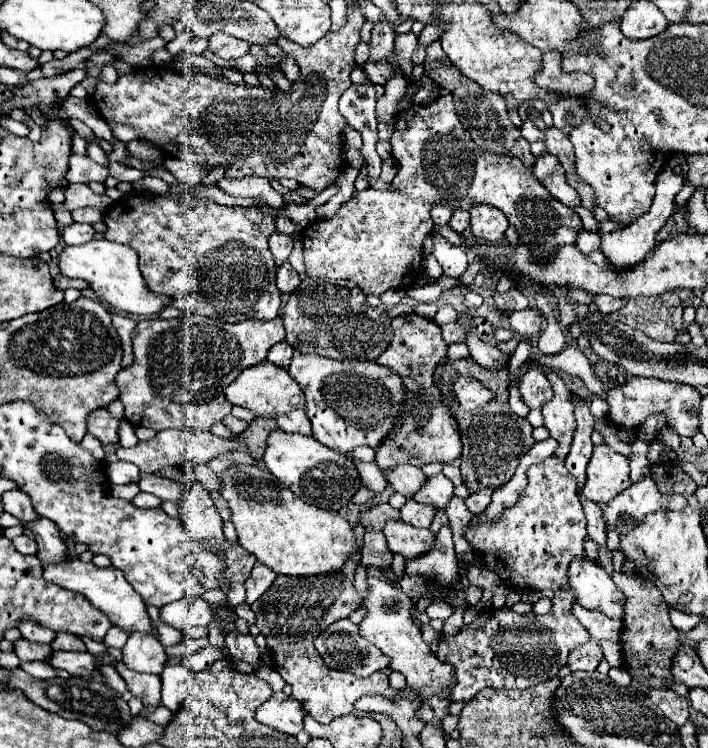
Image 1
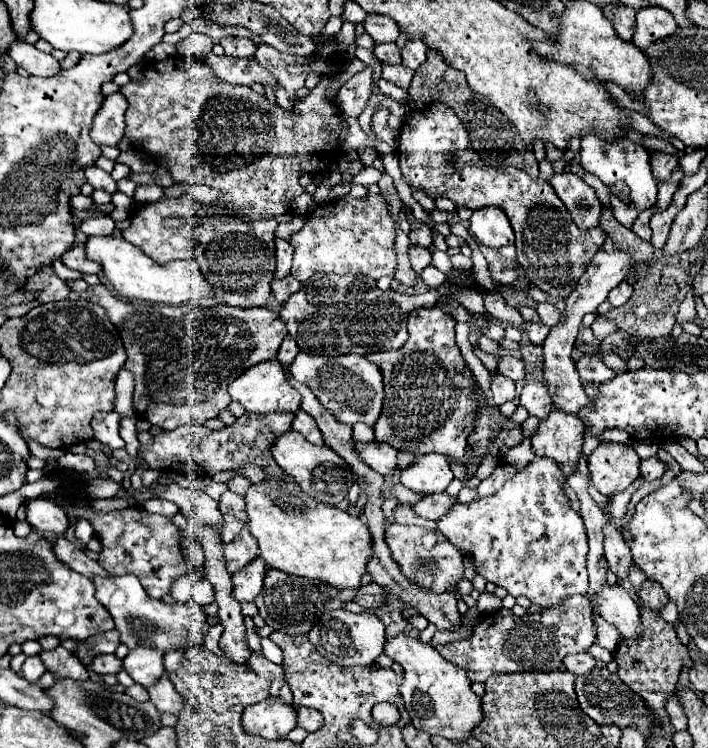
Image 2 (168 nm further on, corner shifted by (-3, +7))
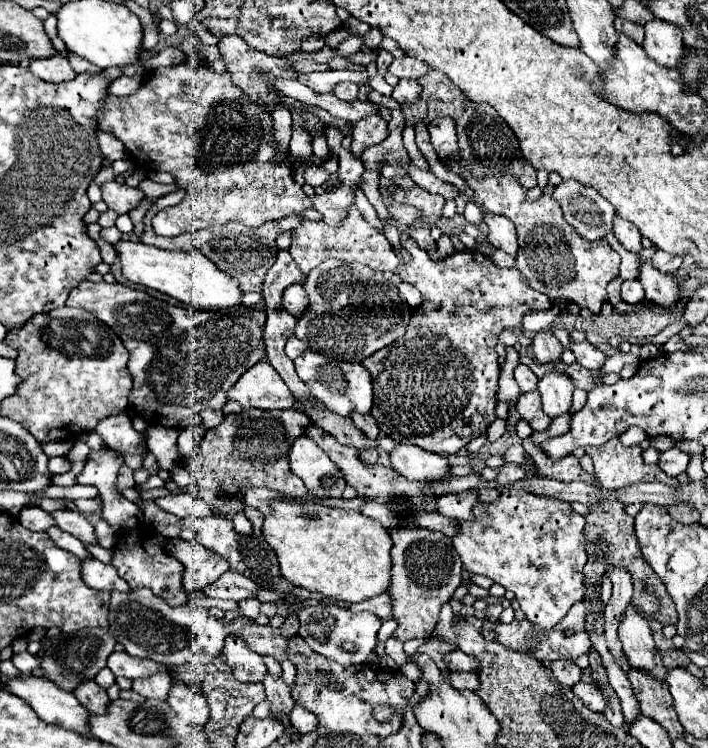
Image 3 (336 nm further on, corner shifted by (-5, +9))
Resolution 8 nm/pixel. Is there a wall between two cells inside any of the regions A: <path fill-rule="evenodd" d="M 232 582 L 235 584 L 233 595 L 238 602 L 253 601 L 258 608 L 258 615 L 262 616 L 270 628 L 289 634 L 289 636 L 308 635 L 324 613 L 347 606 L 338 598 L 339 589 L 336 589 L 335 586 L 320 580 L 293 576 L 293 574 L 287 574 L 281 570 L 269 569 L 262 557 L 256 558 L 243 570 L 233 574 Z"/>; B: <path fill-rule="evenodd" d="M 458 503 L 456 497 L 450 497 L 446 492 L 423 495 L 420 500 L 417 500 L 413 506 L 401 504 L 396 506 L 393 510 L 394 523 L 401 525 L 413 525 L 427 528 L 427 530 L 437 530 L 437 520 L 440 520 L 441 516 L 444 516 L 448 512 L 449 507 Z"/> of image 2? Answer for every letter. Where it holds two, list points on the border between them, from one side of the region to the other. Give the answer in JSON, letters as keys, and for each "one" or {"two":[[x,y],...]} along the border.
{"A":{"two":[[269,569],[263,577],[260,591],[253,600]]},"B":{"two":[[411,506],[411,509],[418,515],[425,519],[436,521]]}}

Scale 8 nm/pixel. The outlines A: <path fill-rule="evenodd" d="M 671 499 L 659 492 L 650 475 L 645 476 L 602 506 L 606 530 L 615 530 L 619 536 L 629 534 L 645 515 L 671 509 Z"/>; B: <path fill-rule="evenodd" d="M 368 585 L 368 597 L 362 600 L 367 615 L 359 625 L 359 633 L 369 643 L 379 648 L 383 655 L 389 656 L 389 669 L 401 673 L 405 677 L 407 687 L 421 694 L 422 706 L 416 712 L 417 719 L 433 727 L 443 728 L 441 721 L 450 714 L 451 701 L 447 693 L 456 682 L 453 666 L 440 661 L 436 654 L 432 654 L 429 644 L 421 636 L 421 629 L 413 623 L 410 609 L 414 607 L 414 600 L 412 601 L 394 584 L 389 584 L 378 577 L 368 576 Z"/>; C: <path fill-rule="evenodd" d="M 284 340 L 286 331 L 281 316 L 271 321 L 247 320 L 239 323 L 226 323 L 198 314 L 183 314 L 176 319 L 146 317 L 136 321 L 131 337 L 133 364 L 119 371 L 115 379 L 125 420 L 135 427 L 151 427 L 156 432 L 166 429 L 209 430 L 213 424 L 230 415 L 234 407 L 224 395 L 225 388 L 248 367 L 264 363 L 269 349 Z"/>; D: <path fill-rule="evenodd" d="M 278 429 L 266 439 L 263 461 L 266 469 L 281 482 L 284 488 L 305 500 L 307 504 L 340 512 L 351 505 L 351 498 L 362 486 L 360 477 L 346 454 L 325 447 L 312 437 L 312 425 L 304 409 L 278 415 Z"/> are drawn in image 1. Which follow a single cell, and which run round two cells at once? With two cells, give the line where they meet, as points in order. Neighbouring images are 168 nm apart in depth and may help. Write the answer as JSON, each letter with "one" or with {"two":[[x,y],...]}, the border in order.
{"A":"one","B":"one","C":"one","D":{"two":[[278,429],[295,433],[311,436]]}}

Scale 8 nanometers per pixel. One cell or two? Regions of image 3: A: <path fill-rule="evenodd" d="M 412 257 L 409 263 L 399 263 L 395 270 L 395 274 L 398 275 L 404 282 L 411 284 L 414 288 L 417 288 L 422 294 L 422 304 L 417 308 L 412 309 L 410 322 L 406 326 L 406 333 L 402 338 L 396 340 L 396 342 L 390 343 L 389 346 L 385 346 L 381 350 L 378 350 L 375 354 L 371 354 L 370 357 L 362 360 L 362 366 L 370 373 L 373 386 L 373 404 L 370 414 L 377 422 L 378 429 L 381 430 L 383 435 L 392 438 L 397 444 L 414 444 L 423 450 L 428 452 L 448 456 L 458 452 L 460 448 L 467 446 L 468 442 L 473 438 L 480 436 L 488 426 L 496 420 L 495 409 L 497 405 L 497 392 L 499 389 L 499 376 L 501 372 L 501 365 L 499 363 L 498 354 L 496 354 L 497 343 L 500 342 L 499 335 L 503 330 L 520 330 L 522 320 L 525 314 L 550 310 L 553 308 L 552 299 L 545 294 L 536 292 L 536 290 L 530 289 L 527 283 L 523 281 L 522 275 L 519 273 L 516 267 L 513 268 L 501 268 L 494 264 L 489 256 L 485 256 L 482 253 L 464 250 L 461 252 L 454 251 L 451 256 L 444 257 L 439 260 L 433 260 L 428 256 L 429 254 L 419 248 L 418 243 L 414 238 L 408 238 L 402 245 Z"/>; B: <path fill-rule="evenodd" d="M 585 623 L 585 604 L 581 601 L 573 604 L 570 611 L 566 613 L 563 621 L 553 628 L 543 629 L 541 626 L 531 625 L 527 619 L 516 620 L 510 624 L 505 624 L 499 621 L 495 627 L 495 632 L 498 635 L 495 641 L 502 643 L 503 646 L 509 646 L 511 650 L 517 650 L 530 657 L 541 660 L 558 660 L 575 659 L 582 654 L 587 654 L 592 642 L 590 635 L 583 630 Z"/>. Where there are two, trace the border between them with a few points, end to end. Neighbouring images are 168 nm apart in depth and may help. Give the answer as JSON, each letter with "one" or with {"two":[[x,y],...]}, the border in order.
{"A":"one","B":"one"}

